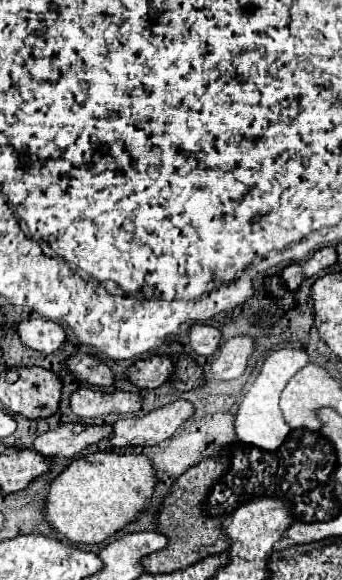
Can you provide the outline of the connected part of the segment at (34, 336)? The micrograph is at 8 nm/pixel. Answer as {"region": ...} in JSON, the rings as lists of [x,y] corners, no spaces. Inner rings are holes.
{"region":[[[25,319],[17,323],[17,335],[19,339],[45,355],[57,351],[61,343],[65,341],[65,331],[61,329],[59,323],[47,321],[47,319]]]}

